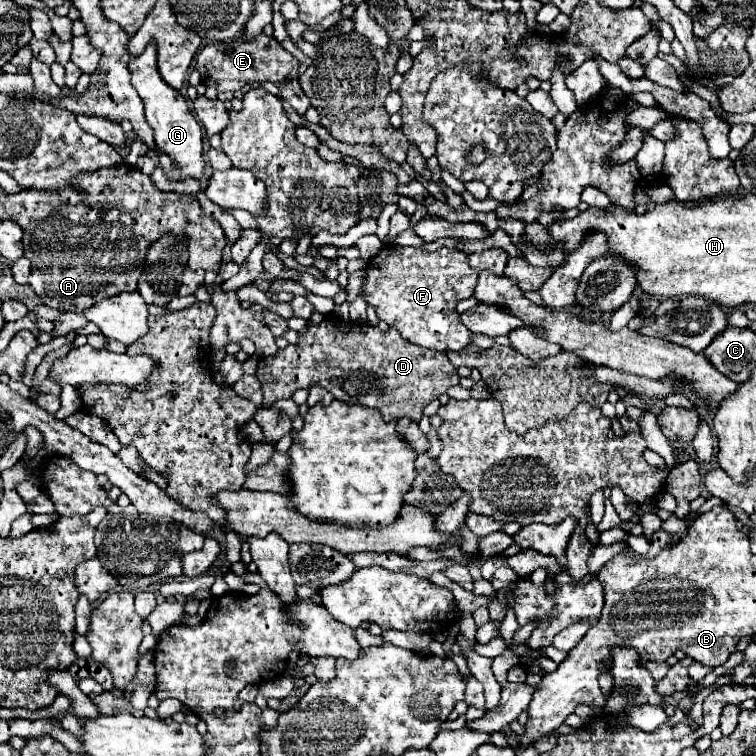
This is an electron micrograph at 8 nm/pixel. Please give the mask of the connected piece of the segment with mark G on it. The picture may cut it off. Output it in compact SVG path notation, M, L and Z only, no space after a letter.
M149 45L141 57L135 57L129 61L131 81L137 89L139 97L145 103L145 117L149 125L153 127L153 139L157 145L157 151L165 157L159 159L165 175L173 181L185 181L189 177L201 179L205 169L205 157L203 157L203 129L189 111L187 99L175 91L173 87L165 85L161 75L157 73L157 49L155 45Z

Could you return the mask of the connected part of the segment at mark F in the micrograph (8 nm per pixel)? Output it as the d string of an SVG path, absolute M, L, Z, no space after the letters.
M385 245L367 263L367 277L361 287L361 295L367 301L367 305L375 309L377 317L385 321L389 327L395 327L409 343L433 351L461 351L465 345L471 343L471 333L469 329L465 329L465 325L461 325L455 305L461 299L469 299L473 295L475 283L477 283L477 271L469 267L467 255L457 249L443 247L435 253L425 253L423 249L417 247Z

